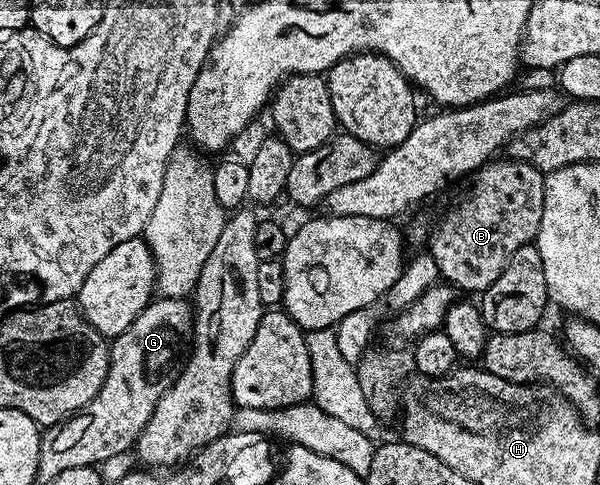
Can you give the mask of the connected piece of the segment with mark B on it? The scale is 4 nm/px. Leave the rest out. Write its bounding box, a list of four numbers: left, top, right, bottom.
[430,156,544,292]

